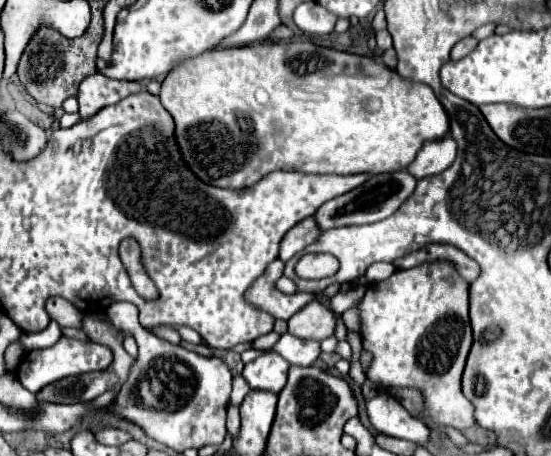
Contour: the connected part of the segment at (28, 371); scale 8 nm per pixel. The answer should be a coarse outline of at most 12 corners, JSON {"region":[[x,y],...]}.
{"region":[[60,338],[30,350],[18,380],[38,392],[54,380],[106,370],[112,350]]}

